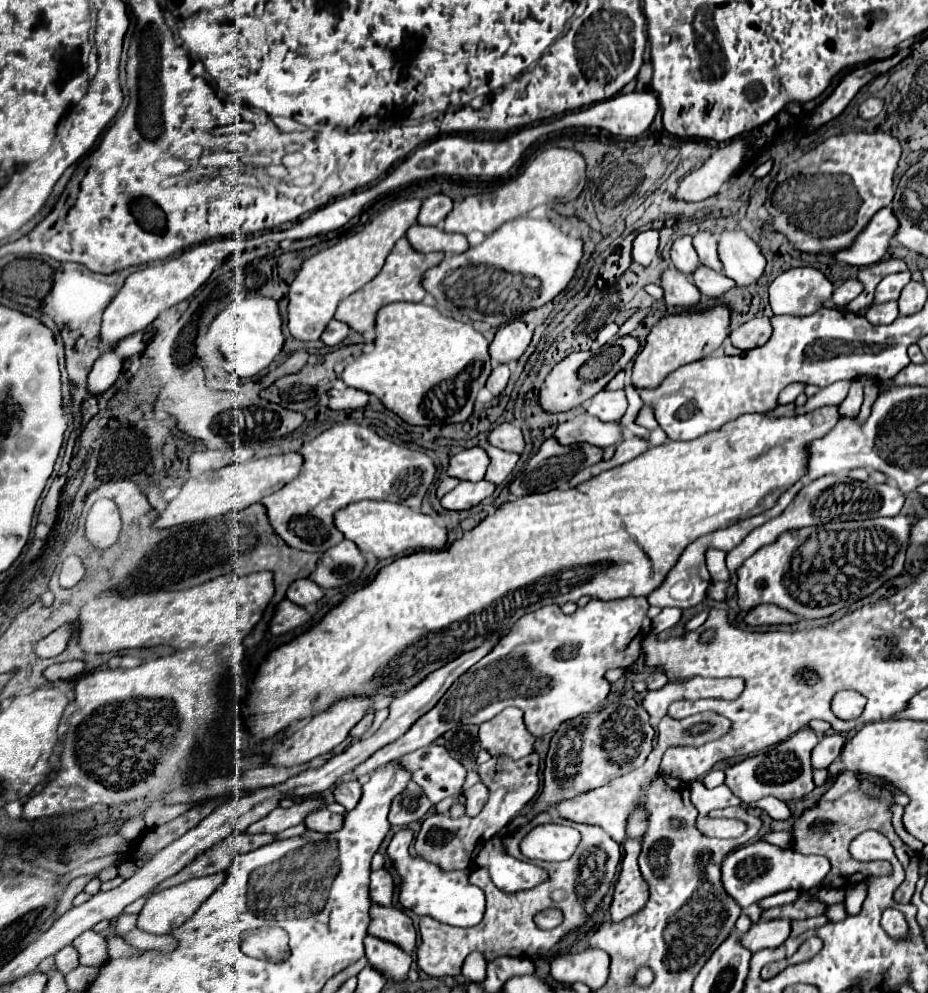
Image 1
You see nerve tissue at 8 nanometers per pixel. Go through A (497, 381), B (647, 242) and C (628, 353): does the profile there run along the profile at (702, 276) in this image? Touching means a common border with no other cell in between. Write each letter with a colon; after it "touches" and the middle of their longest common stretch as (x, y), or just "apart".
A: apart
B: apart
C: apart

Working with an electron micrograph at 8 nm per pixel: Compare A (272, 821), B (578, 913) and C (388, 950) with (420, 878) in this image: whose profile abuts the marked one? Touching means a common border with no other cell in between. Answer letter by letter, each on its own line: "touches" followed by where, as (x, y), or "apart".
A: apart
B: touches (458, 926)
C: apart

